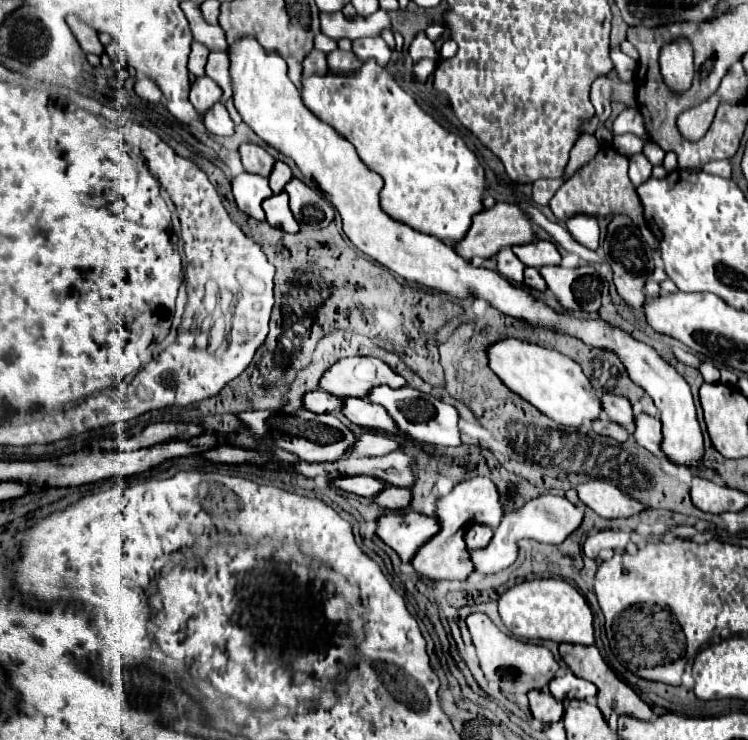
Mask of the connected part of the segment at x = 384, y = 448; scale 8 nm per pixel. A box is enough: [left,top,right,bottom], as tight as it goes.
[352,431,404,457]

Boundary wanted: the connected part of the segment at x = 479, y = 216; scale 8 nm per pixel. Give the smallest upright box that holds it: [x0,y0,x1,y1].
[450,203,532,261]

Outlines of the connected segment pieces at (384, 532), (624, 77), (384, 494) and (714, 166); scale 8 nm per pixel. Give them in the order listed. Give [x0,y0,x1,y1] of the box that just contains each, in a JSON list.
[[378,511,440,563],[610,47,636,81],[374,487,412,511],[703,161,732,179]]

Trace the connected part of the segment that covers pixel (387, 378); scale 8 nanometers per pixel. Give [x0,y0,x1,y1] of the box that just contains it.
[320,357,406,397]

